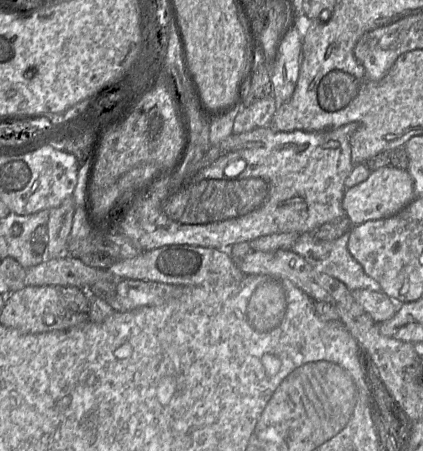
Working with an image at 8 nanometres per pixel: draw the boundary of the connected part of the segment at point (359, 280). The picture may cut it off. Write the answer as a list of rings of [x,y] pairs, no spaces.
[[[349,231],[332,241],[318,240],[313,232],[301,234],[292,251],[302,256],[316,270],[343,283],[349,291],[381,291],[347,249]]]

